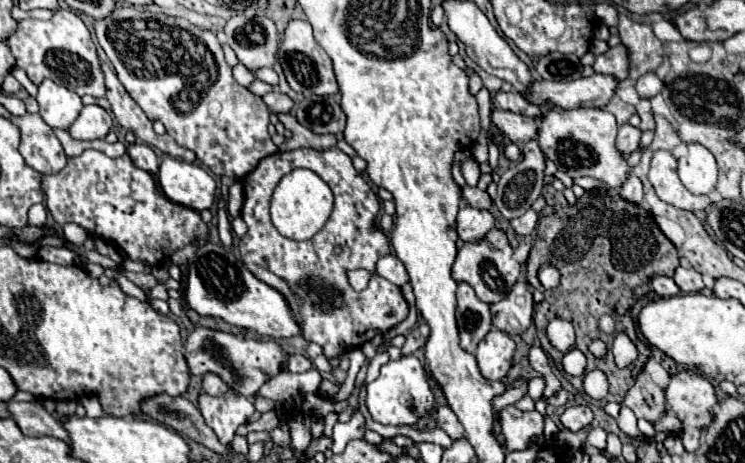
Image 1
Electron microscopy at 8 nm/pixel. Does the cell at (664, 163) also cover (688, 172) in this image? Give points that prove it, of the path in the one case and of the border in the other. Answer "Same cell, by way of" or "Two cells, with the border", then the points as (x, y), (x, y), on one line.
Two cells, with the border (677, 160), (678, 177), (684, 184), (684, 187), (694, 193), (694, 195), (708, 196)

